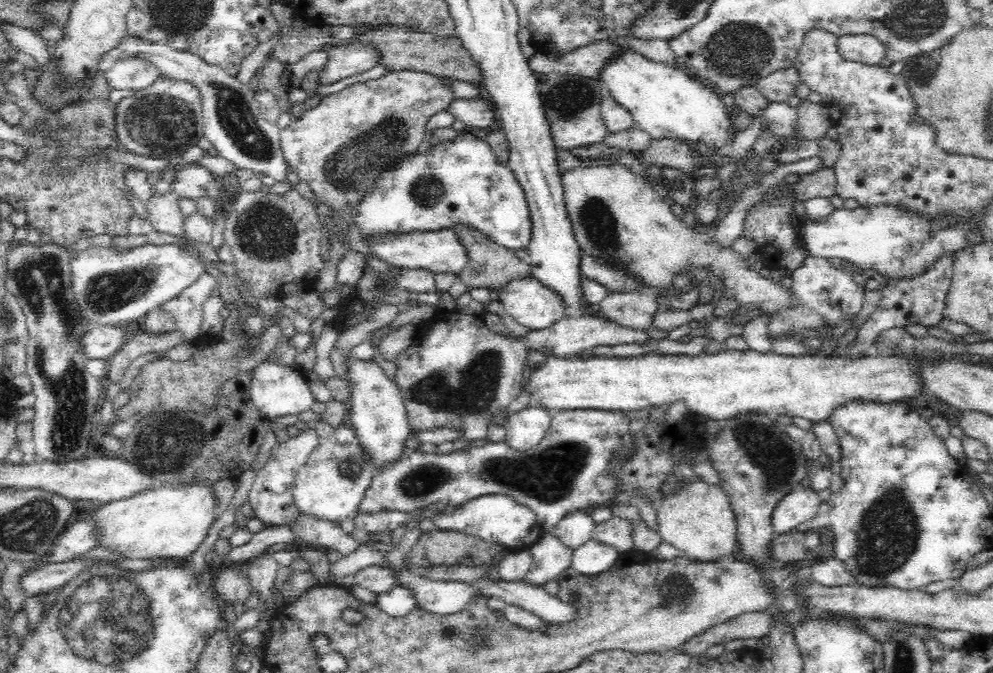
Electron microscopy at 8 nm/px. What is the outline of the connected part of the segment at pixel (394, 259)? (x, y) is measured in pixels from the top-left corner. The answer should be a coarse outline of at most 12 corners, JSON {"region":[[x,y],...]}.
{"region":[[452,230],[388,234],[370,251],[396,268],[457,278],[468,252]]}

